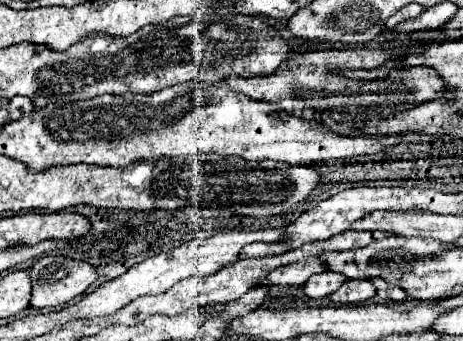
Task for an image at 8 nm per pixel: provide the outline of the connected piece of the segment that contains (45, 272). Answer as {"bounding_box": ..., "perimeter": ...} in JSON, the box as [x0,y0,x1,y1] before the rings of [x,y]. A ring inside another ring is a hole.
{"bounding_box":[30,253,98,309],"perimeter":[[[50,253],[50,255],[44,255],[34,261],[34,265],[30,269],[30,277],[32,277],[30,305],[42,309],[42,307],[62,307],[64,303],[74,301],[96,281],[98,273],[86,261],[76,261],[76,259],[68,259],[60,253]]]}

